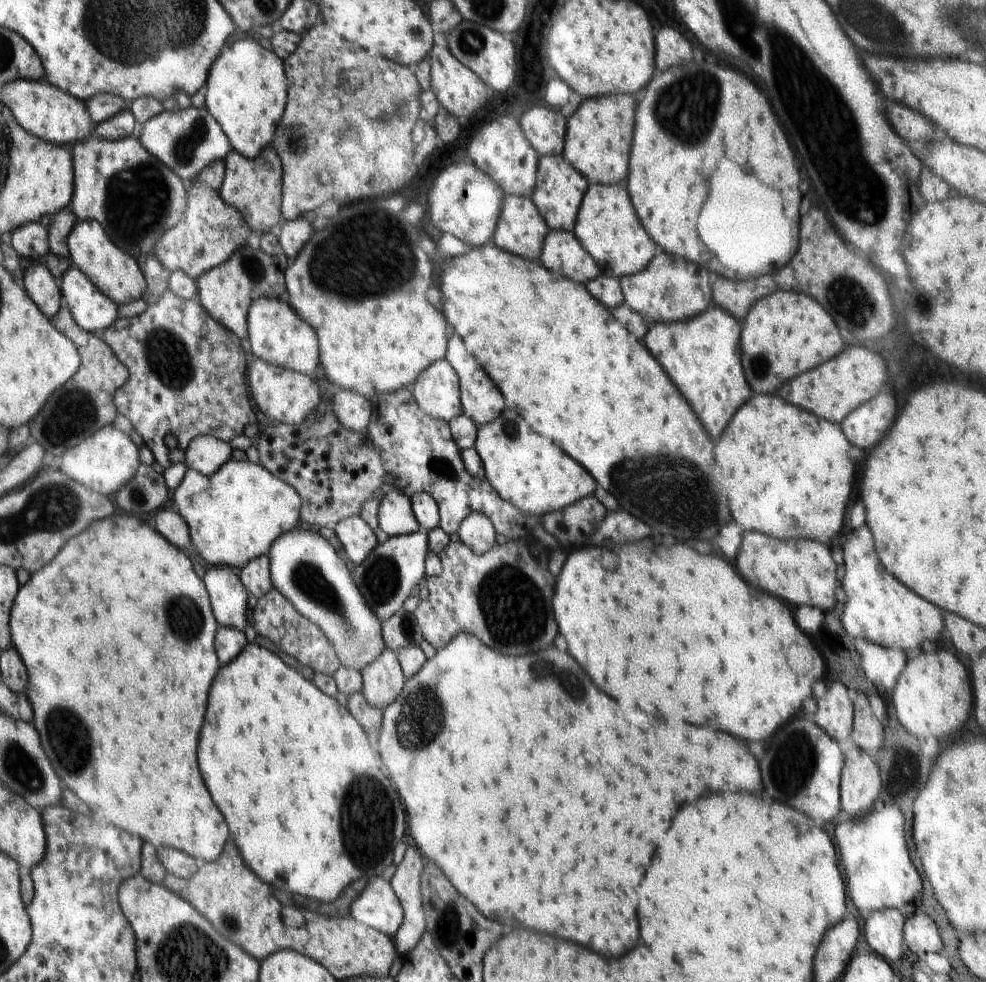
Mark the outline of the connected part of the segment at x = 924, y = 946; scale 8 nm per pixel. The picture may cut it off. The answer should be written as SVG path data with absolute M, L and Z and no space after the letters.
M914 914L912 918L906 919L903 924L903 939L908 944L907 948L918 952L919 956L939 953L942 948L942 938L930 916Z

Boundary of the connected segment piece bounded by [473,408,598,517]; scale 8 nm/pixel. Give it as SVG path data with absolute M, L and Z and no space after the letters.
M504 408L496 420L479 426L473 447L476 448L476 452L482 460L486 480L490 482L494 492L498 492L498 496L502 500L514 504L522 512L528 512L530 516L543 517L549 512L562 510L562 508L592 495L598 485L595 478L585 468L582 468L570 456L566 456L566 452L562 452L562 448L558 448L558 444L554 444L554 440L550 440L550 436L534 433L526 421L522 420L522 416L518 416L518 412L514 412L512 408Z

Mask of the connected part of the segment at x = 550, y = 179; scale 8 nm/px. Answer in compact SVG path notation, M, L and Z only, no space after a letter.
M540 155L531 199L549 230L573 232L582 198L589 182L562 155Z

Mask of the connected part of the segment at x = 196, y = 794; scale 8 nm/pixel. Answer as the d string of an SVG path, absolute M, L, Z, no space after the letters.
M126 512L114 513L114 516L98 520L98 524L90 528L90 532L82 532L82 536L70 540L70 544L62 548L62 556L58 556L58 560L54 560L50 568L42 568L42 572L36 574L31 573L30 580L22 586L22 596L18 596L18 604L13 604L13 616L9 620L14 648L18 650L28 670L25 695L33 707L32 723L38 724L37 732L42 732L41 744L46 744L46 752L50 752L50 760L54 760L54 768L58 768L58 776L62 776L61 782L64 788L82 792L84 804L90 806L96 820L100 822L99 825L116 826L122 829L124 836L136 834L142 840L150 842L152 846L175 848L186 852L192 858L206 862L218 861L227 840L231 837L224 816L218 812L216 804L212 802L202 782L200 768L198 768L198 754L196 754L198 736L206 714L208 690L221 666L214 648L218 625L212 614L208 591L202 579L194 571L188 556L184 556L183 552L168 540L164 540L156 529L152 530L148 524L141 521L139 516Z

